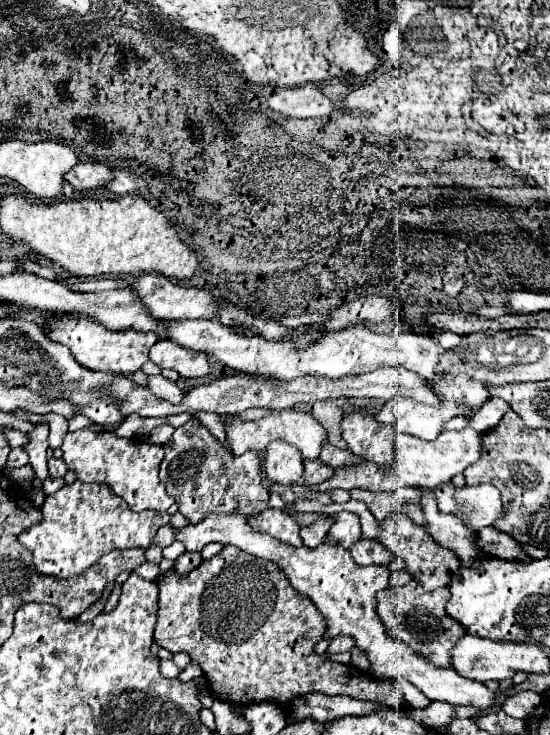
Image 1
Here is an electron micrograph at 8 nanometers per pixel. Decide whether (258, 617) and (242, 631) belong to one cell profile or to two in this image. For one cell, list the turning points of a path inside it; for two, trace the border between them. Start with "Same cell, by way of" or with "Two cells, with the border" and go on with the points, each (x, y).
Same cell, by way of (251, 625)

